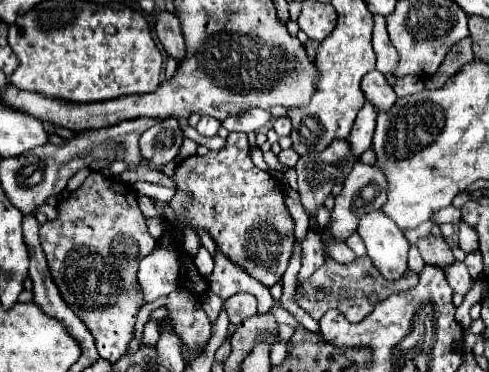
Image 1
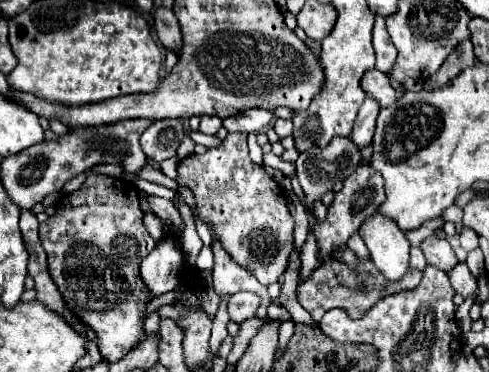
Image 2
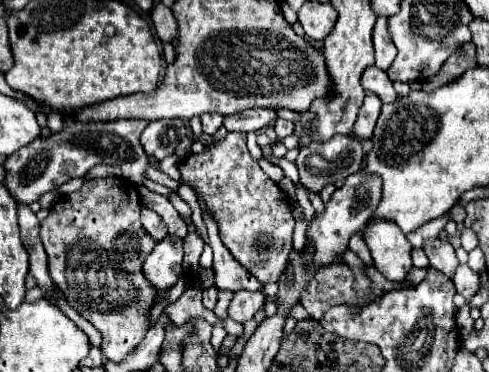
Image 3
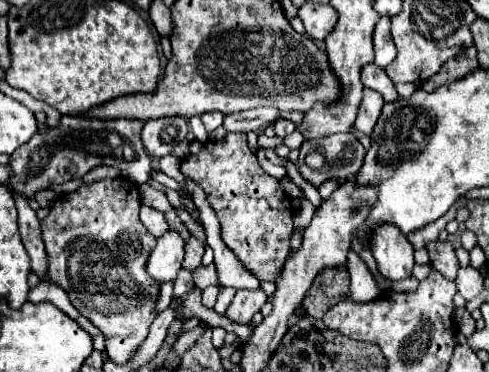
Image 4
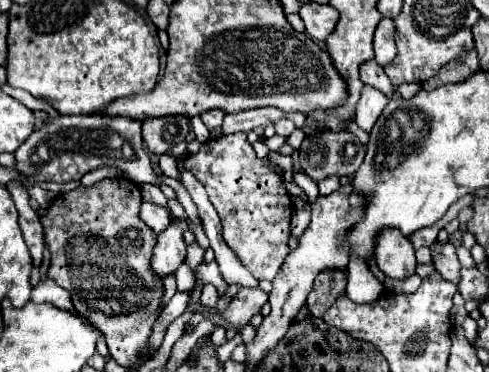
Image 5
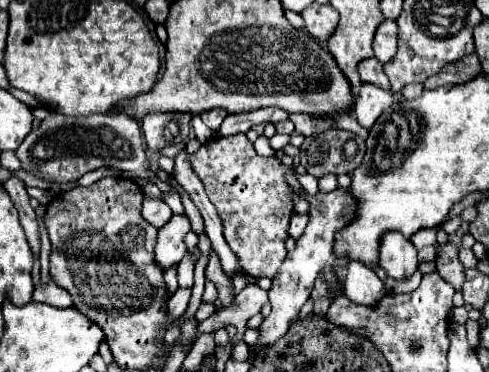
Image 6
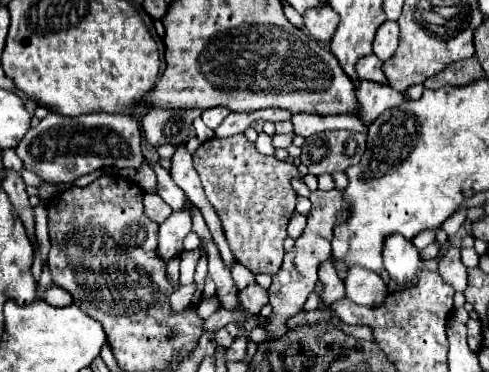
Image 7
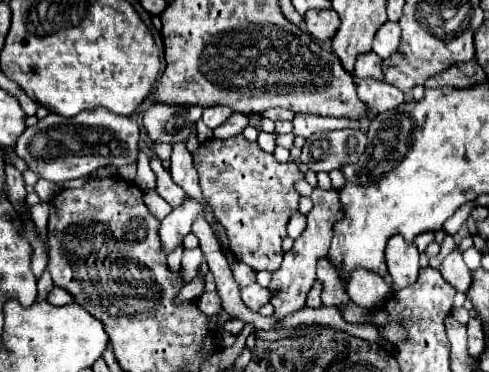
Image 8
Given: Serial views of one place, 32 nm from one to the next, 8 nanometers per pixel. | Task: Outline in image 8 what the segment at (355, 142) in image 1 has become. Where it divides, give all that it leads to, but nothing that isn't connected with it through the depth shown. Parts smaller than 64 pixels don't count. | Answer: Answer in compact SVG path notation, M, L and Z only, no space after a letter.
M358 80L358 98L368 108L368 118L378 116L384 110L392 110L404 102L404 94L386 82Z

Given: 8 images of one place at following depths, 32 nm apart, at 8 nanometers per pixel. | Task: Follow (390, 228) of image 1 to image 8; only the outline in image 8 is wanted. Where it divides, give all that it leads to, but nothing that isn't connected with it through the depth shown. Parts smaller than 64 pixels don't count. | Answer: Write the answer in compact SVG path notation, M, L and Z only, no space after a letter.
M400 234L392 236L384 250L386 266L394 282L394 290L412 286L420 272L420 252L414 244L408 244Z

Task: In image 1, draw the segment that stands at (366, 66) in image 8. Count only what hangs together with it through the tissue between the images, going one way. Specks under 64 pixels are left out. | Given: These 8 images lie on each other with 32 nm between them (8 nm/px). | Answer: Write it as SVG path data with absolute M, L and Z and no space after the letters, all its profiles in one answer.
M372 70L372 72L368 72L368 76L364 76L362 92L364 92L366 100L374 106L376 114L388 112L392 108L392 104L396 102L396 94L394 94L392 86L388 84L386 76L380 74L378 70Z

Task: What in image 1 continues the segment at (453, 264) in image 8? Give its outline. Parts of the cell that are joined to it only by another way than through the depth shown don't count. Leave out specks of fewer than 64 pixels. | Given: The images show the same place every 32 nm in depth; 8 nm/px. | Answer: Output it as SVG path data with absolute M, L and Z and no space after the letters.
M424 236L424 238L418 240L416 246L418 246L420 256L426 264L434 264L434 266L444 268L446 264L454 262L452 248L440 236Z

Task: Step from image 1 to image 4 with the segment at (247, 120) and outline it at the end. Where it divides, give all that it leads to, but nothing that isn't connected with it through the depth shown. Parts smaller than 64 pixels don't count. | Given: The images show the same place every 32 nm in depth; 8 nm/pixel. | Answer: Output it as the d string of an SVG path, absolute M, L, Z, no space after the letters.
M254 108L248 112L236 112L236 116L224 116L224 128L228 132L252 132L266 128L278 118L280 112L276 108Z

